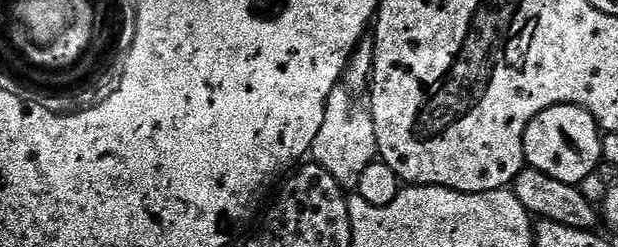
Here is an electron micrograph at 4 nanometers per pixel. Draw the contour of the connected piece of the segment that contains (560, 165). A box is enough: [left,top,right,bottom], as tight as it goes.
[525,104,602,186]

